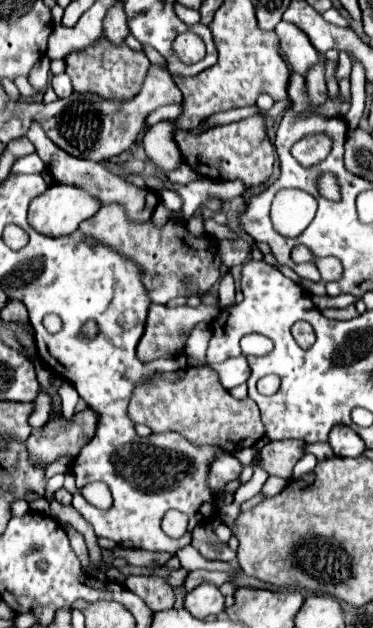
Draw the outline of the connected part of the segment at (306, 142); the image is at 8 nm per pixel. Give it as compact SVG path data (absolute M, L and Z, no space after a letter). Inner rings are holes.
M323 134L315 136L303 136L299 142L293 144L291 154L301 166L313 166L321 160L325 160L331 152L331 138Z

